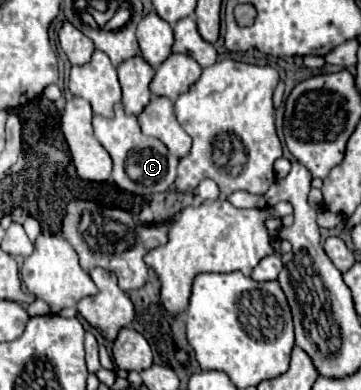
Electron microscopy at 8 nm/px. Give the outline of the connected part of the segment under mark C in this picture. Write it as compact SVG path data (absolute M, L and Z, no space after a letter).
M120 102L118 106L114 106L112 118L104 118L96 114L92 120L92 128L96 140L106 148L106 152L114 160L112 182L116 182L122 190L146 196L146 194L166 192L174 184L178 158L174 158L174 154L170 154L168 148L158 138L142 134L136 116L128 116Z

